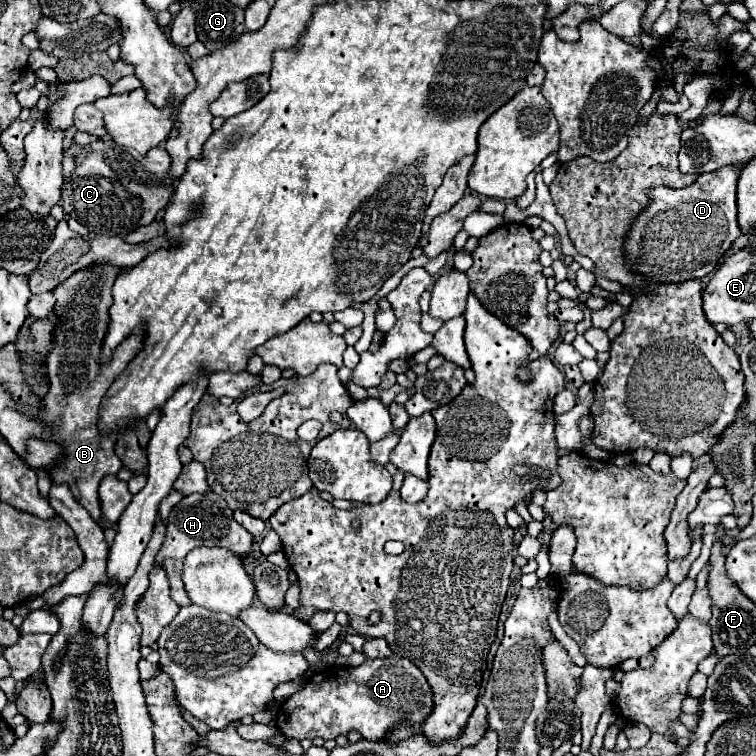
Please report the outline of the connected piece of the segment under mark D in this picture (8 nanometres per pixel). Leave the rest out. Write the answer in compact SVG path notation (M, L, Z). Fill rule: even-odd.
M725 165L713 173L699 175L693 185L683 189L657 187L651 193L651 205L643 211L643 217L633 221L633 231L627 235L625 259L629 267L659 283L679 283L709 275L741 235L735 199L739 173L741 165Z

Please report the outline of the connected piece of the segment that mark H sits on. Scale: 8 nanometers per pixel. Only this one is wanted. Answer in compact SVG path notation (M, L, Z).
M207 491L205 495L187 495L183 497L169 515L167 521L167 531L165 531L165 541L157 553L155 565L163 565L165 559L185 559L187 553L195 547L223 547L235 555L249 553L253 545L253 535L243 529L239 523L233 519L233 511L227 507L227 503L215 495L213 491Z

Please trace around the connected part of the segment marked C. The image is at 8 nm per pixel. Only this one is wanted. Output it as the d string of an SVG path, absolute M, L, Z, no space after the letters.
M109 137L101 139L77 157L77 169L71 175L71 183L67 181L63 185L63 209L97 235L125 237L153 223L155 215L167 207L173 195L169 169L171 157L163 147L153 147L147 155L141 155L135 149L115 145Z

